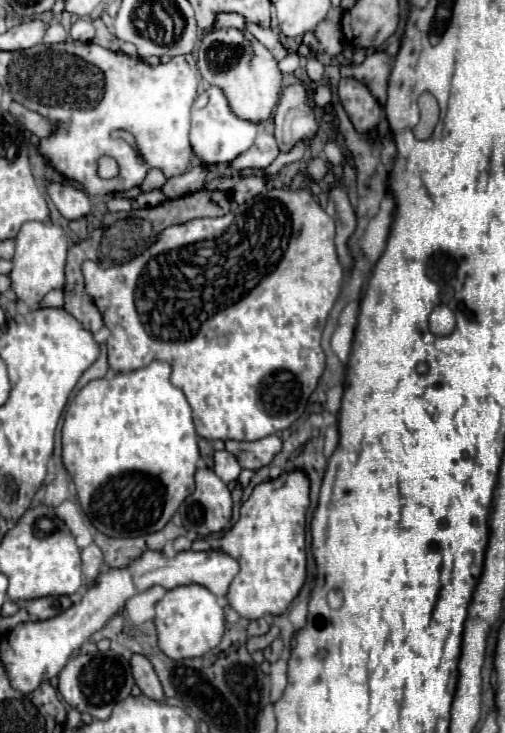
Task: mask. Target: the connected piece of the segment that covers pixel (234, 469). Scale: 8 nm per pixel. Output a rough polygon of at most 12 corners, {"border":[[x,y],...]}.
{"border":[[228,451],[214,453],[214,473],[224,483],[236,481],[242,467]]}

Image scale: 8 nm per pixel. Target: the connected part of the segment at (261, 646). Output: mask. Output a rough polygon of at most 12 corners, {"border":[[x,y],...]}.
{"border":[[270,635],[250,637],[248,651],[264,651],[270,643]]}

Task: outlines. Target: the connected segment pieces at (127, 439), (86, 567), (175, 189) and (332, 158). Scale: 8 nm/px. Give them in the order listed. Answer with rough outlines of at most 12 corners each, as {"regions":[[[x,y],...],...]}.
{"regions":[[[164,361],[90,381],[62,463],[108,537],[194,493],[192,409]],[[92,543],[82,549],[86,587],[104,569],[102,551]],[[194,167],[170,177],[162,193],[176,199],[204,185],[206,169]],[[334,141],[324,147],[326,157],[334,167],[342,165],[344,155]]]}

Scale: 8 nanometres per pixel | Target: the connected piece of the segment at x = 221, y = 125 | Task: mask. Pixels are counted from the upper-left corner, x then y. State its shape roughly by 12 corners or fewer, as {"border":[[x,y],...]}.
{"border":[[218,87],[192,107],[192,153],[204,165],[248,151],[256,123],[238,119]]}

